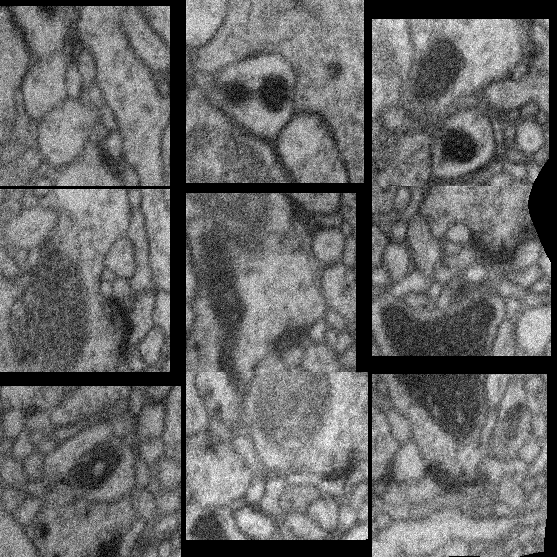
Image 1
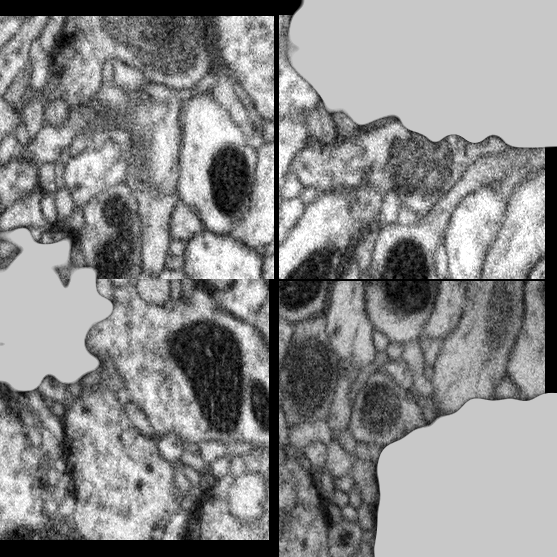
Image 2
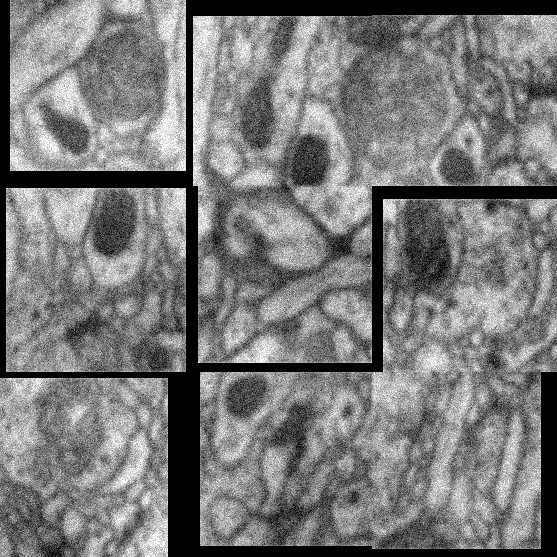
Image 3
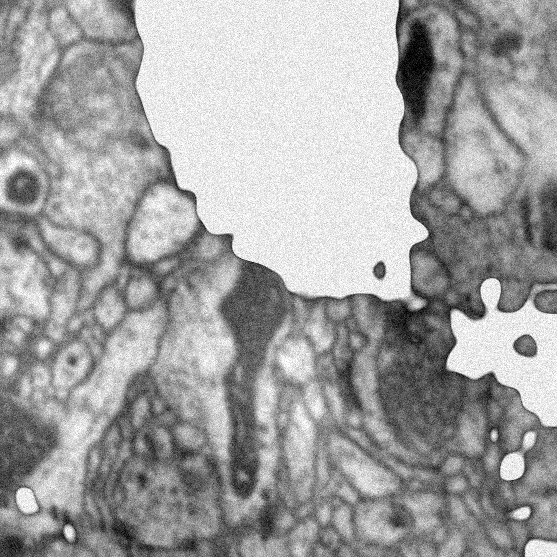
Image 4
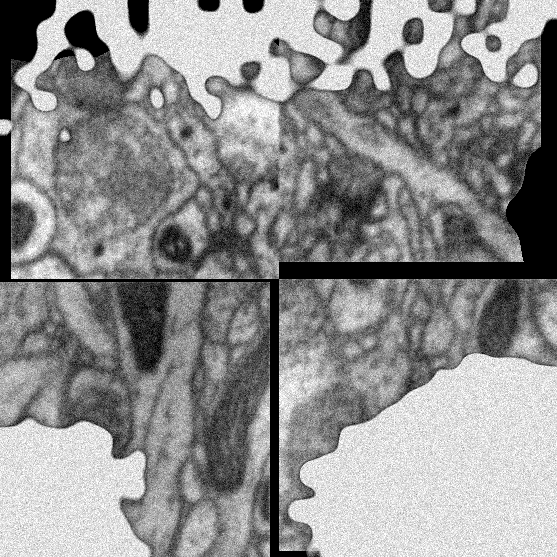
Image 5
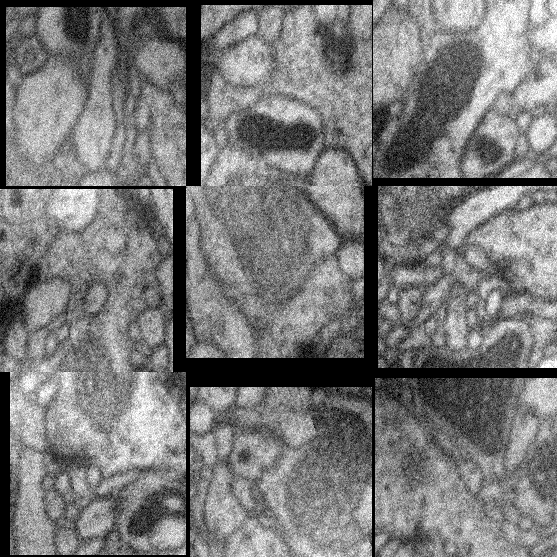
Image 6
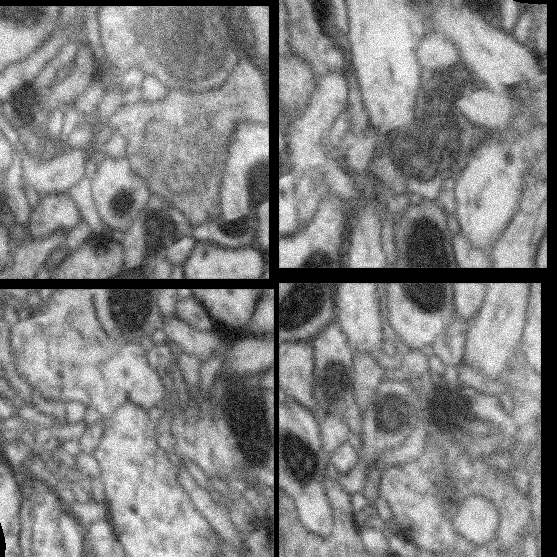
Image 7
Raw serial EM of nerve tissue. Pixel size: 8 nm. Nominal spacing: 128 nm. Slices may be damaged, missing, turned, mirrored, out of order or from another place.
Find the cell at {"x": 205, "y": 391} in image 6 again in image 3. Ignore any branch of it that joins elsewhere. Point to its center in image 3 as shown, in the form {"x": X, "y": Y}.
{"x": 299, "y": 291}

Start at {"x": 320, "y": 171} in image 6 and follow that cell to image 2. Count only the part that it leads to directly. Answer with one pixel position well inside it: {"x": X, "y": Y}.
{"x": 223, "y": 274}

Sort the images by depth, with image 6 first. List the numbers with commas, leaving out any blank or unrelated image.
6, 1, 4, 5, 3, 7, 2

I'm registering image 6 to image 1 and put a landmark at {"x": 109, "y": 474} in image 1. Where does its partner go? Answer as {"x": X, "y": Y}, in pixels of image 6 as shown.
{"x": 160, "y": 522}

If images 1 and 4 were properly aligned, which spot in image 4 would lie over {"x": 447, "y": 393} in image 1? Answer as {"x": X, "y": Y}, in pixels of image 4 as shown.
{"x": 29, "y": 454}

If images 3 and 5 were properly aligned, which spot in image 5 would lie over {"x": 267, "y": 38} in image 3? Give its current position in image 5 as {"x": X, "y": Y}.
{"x": 245, "y": 370}

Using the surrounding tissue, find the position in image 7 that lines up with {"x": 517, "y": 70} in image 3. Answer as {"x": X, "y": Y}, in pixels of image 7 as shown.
{"x": 53, "y": 112}

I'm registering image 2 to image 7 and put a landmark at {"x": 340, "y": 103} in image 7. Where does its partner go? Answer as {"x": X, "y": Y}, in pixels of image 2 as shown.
{"x": 303, "y": 125}

